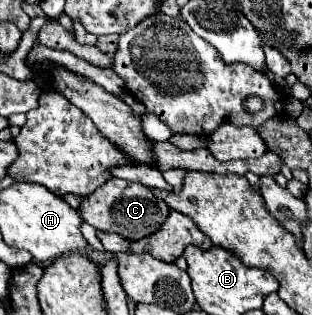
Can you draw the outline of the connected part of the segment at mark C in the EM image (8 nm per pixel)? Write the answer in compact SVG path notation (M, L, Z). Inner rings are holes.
M112 177L102 187L98 187L92 195L82 199L80 213L82 213L84 221L90 223L98 231L120 233L128 241L138 241L142 237L156 233L160 229L160 225L166 221L170 209L162 199L154 197L148 187ZM110 221L112 221L112 225L110 225Z

